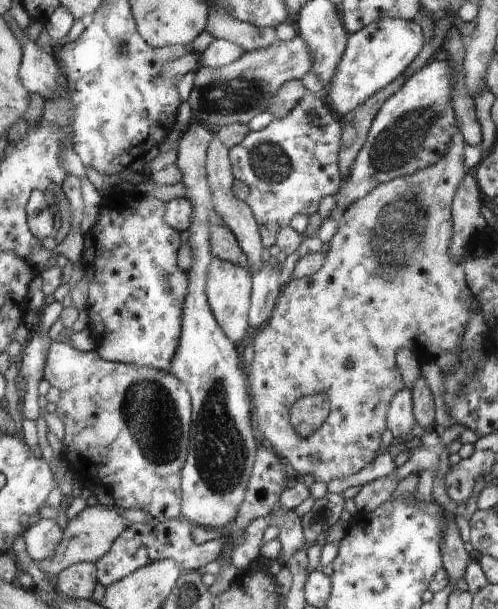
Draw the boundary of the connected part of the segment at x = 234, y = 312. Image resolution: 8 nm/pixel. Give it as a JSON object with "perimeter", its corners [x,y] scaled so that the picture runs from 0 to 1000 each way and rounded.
{"perimeter":[[[428,424],[416,452],[416,491],[424,501],[424,511],[432,517],[440,535],[450,548],[466,558],[478,562],[494,542],[498,542],[498,519],[504,509],[504,479],[510,476],[510,463],[502,463],[498,442],[482,433]]]}

